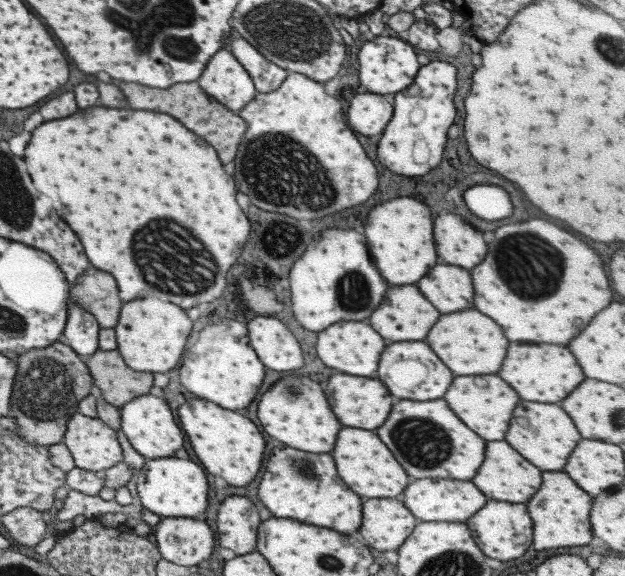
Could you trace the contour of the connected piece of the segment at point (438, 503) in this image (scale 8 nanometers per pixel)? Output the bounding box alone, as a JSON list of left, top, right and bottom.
[403,479,485,523]

